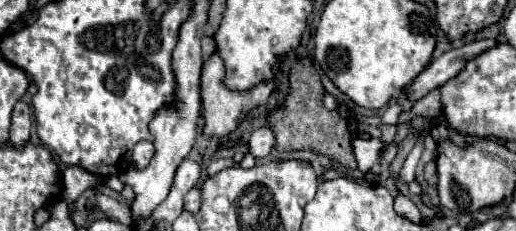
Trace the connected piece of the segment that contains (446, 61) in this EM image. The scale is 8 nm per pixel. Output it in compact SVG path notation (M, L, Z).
M480 39L480 41L470 41L466 45L462 45L460 49L450 49L446 51L442 57L434 59L418 77L416 81L410 85L410 99L420 99L424 97L428 91L432 91L434 87L444 85L446 81L454 79L456 75L460 75L460 71L464 69L464 65L472 59L476 59L480 53L496 47L498 41L496 39Z

